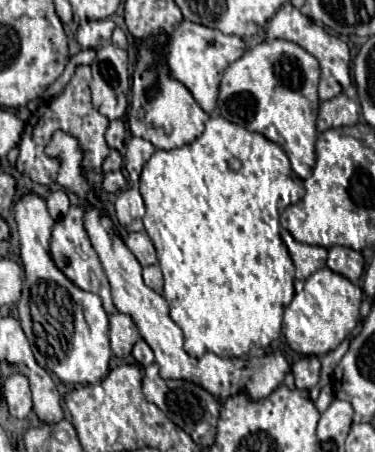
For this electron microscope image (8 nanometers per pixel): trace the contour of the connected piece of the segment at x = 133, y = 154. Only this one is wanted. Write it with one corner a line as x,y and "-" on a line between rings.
129,138
127,142
127,152
125,152
125,168
129,172
129,178
131,178
131,184
137,186
139,184
139,176
141,176
141,170
145,166
145,162
151,158
151,154
155,152
153,144
143,140
143,138

